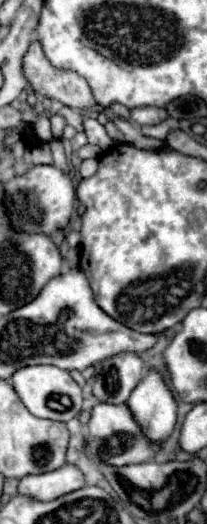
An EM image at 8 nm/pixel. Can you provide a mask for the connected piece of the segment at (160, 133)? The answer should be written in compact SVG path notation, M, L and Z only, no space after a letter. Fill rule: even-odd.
M168 118L168 120L164 120L164 122L156 124L156 126L142 126L140 130L142 130L144 136L152 136L152 138L164 140L166 134L168 134L168 130L172 130L172 128L178 128L178 122L174 118Z

